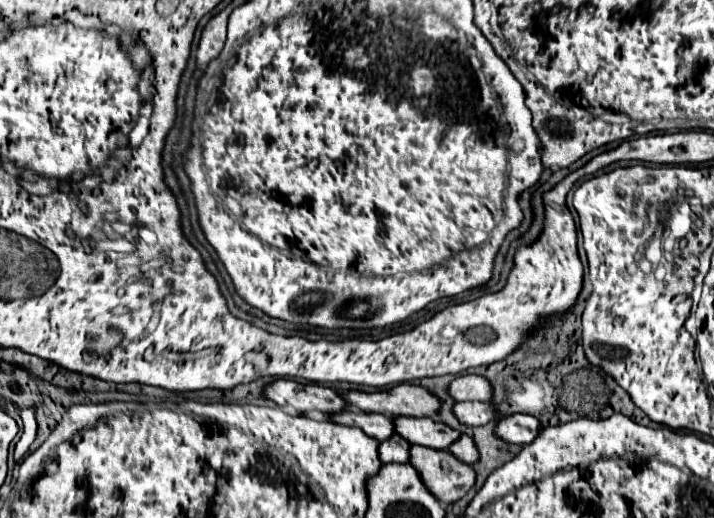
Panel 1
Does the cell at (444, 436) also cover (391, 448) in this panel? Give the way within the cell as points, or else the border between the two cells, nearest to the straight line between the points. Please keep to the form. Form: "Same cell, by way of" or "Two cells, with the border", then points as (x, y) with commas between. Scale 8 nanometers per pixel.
Two cells, with the border (395, 434), (405, 437), (406, 441), (409, 441), (410, 443), (412, 443), (412, 445)

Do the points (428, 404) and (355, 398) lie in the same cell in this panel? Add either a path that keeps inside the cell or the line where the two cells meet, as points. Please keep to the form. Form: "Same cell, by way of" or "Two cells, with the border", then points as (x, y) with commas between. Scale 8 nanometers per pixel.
Same cell, by way of (399, 397)

